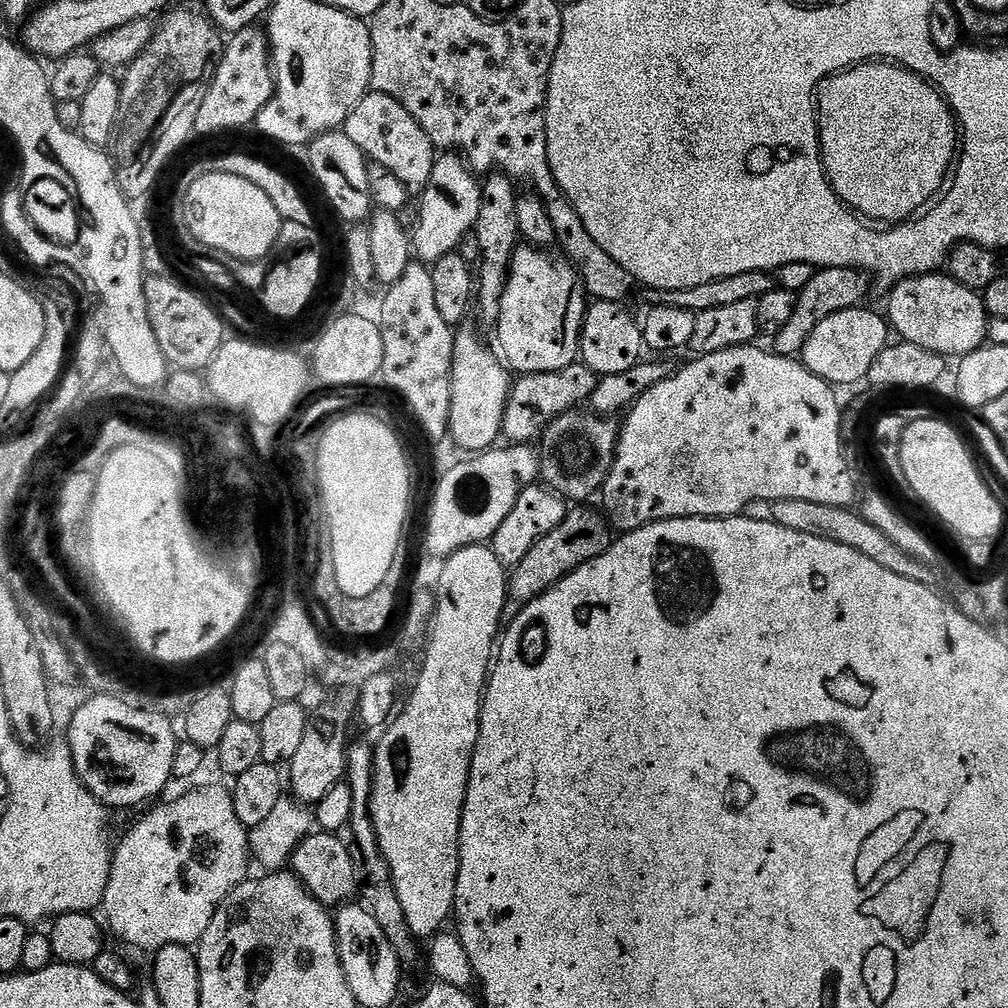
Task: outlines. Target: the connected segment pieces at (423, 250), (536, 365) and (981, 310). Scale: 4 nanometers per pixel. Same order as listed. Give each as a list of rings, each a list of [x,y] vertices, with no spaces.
[[[440,154],[434,162],[434,171],[430,173],[430,182],[426,190],[419,193],[420,217],[416,220],[416,232],[411,233],[414,256],[421,264],[434,265],[438,258],[459,249],[462,238],[475,229],[478,222],[481,181],[477,173],[468,167],[459,154]]]
[[[517,247],[494,325],[503,363],[516,374],[546,374],[577,363],[585,311],[584,283],[565,256],[556,250]]]
[[[910,276],[891,289],[886,319],[891,331],[905,344],[922,346],[945,358],[959,358],[983,348],[988,340],[990,317],[979,291],[962,286],[953,276]]]

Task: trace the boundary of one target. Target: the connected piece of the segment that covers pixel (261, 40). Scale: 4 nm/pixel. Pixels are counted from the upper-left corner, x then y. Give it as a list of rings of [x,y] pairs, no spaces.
[[[256,26],[244,28],[225,43],[224,51],[211,73],[208,93],[202,102],[202,110],[198,110],[196,132],[199,135],[212,136],[215,132],[232,132],[235,128],[246,127],[247,124],[255,125],[260,111],[276,95],[276,78],[272,70],[272,53],[268,46],[268,38],[261,29],[260,32],[258,29],[259,27]]]

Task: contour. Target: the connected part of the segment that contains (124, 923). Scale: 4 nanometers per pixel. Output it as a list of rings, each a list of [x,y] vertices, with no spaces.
[[[227,787],[196,788],[169,804],[159,804],[125,834],[120,845],[115,845],[102,905],[103,919],[106,924],[108,919],[110,932],[112,927],[118,939],[148,954],[155,954],[159,948],[171,944],[199,945],[224,899],[250,876],[249,829],[238,822],[232,793]]]

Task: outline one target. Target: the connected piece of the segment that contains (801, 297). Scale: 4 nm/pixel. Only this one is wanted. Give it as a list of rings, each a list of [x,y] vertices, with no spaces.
[[[822,268],[813,271],[810,282],[801,292],[796,293],[796,305],[794,315],[790,318],[790,323],[782,326],[774,338],[774,351],[778,356],[799,357],[803,353],[806,342],[810,334],[814,334],[814,329],[830,314],[838,314],[847,308],[858,308],[865,303],[868,296],[869,277],[857,268]]]

